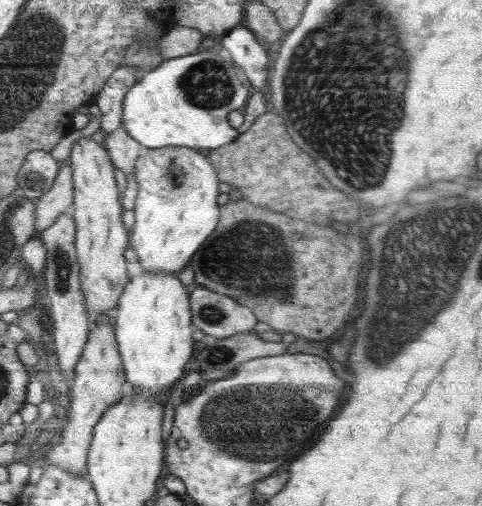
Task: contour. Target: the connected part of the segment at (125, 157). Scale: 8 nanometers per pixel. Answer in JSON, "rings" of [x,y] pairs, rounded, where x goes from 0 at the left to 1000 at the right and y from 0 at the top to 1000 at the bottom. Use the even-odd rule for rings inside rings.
{"rings":[[[253,241],[237,261],[220,267],[216,289],[226,300],[232,324],[251,334],[259,348],[278,340],[280,318],[299,298],[297,289],[268,269]]]}

